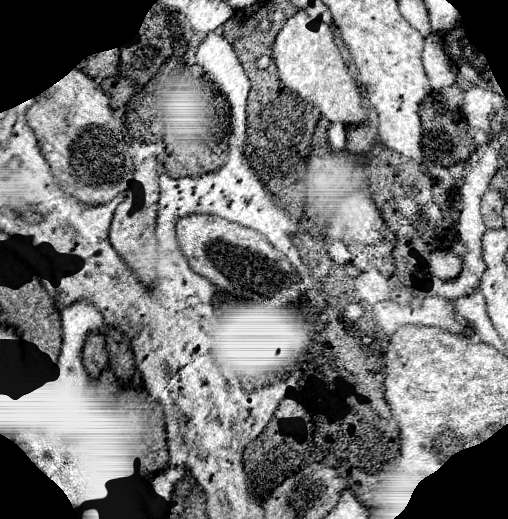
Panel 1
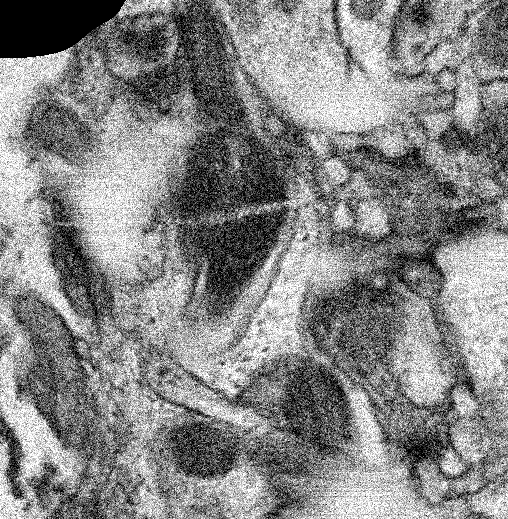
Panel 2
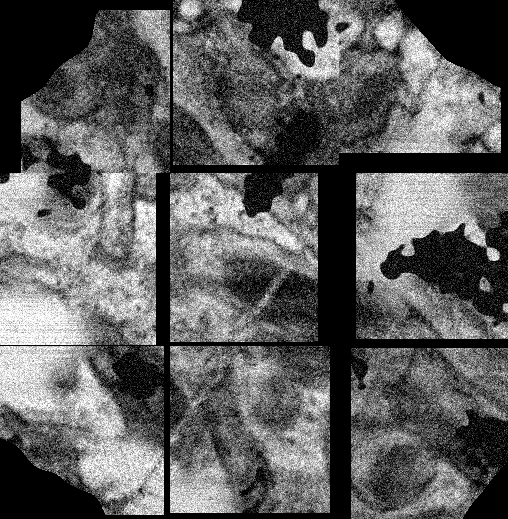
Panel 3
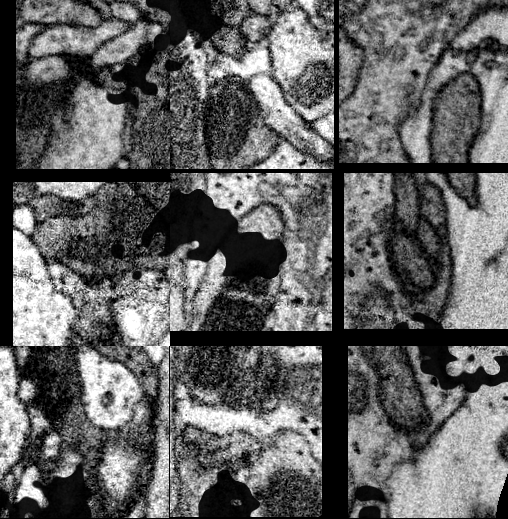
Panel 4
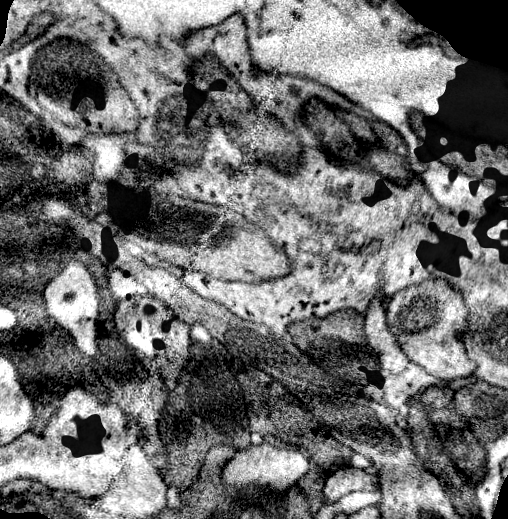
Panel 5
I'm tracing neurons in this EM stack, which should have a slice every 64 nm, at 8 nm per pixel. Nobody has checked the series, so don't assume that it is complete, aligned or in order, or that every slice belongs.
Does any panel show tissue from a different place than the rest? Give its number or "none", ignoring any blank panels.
none

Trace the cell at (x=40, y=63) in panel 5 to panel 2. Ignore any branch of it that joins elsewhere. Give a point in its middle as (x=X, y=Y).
(x=140, y=45)

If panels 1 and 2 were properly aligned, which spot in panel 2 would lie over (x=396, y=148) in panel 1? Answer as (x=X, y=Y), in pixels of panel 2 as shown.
(x=438, y=247)

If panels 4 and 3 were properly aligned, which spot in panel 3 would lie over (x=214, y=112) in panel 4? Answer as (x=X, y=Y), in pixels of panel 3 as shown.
(x=183, y=125)

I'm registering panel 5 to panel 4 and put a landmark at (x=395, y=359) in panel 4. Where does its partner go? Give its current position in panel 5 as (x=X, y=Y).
(x=239, y=96)

